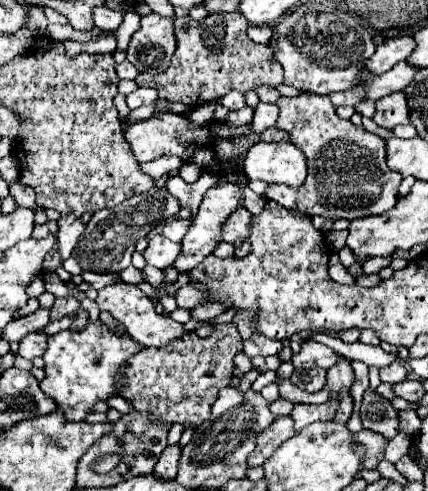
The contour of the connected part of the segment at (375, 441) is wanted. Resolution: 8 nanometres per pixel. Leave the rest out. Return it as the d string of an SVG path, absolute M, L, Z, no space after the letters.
M362 429L352 439L354 439L354 443L364 447L364 457L362 457L362 467L360 469L374 469L384 459L386 439L378 437L378 433L370 433L368 429Z

